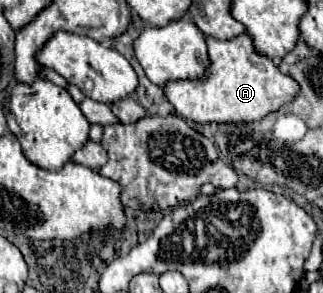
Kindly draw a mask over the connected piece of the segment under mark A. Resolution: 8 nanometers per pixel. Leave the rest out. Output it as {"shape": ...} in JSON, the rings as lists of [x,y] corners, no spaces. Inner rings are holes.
{"shape":[[[247,33],[229,41],[209,37],[207,45],[211,67],[207,69],[205,77],[193,81],[171,81],[165,85],[165,99],[171,101],[181,117],[195,123],[253,123],[297,97],[301,89],[297,81],[281,73],[269,57],[257,53],[253,39]]]}

